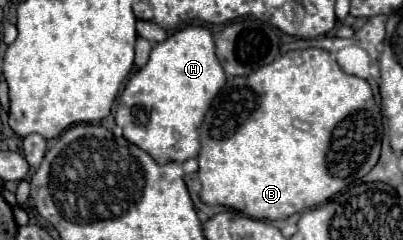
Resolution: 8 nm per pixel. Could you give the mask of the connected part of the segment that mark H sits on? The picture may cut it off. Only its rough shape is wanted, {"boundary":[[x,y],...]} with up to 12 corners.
{"boundary":[[212,32],[155,44],[117,102],[157,164],[199,154],[225,84]]}

